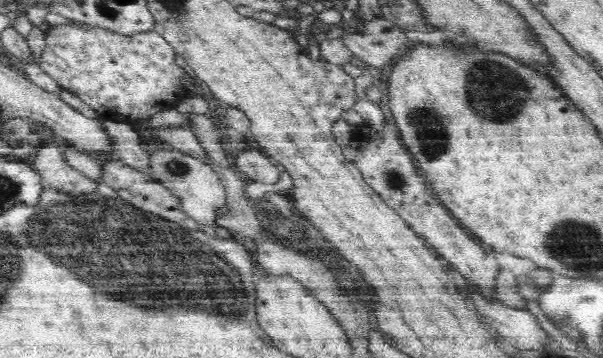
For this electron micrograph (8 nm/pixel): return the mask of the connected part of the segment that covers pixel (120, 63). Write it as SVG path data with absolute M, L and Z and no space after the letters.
M73 20L73 23L66 23L63 25L51 25L50 29L44 33L46 45L38 64L41 66L41 69L52 77L54 81L57 81L62 88L67 88L70 91L77 93L82 99L86 100L88 105L91 105L96 110L99 118L122 122L132 127L138 127L142 121L152 119L156 113L162 113L162 111L174 109L178 103L182 103L186 97L190 97L188 93L191 93L191 91L186 89L188 85L184 85L184 83L182 83L184 79L189 80L190 78L180 65L175 64L176 57L178 56L175 47L172 47L172 44L168 43L167 39L164 39L156 30L148 29L148 31L136 31L132 33L132 36L126 36L122 35L122 33L112 32L111 28L100 27L99 25L90 23L87 23L90 27L88 27L88 29L84 29L84 27L74 25L74 22L77 22L77 20Z

